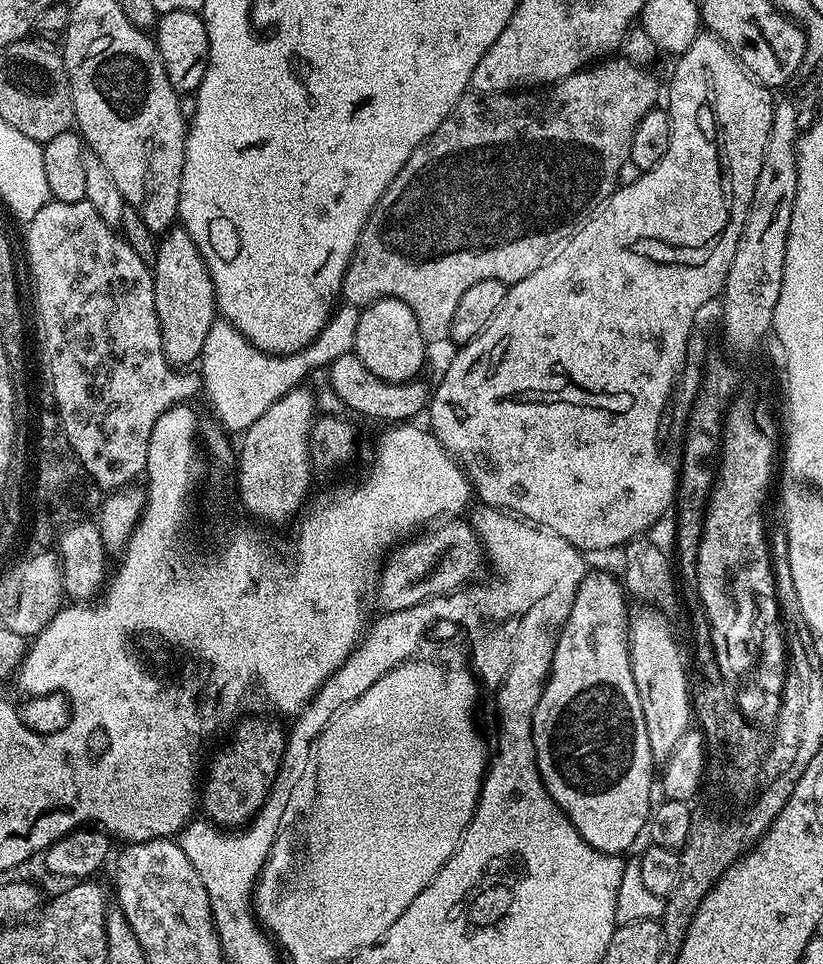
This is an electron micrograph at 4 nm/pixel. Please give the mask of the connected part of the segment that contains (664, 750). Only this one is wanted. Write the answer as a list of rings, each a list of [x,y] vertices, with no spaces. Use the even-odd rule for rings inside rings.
[[[640,606],[628,621],[628,657],[638,686],[638,702],[642,702],[642,718],[646,722],[646,738],[650,738],[652,759],[665,762],[683,735],[694,724],[694,696],[688,693],[688,672],[684,669],[684,656],[672,637],[672,628],[657,609]]]

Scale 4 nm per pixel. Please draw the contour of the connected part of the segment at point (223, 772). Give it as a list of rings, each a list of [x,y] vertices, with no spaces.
[[[260,716],[242,720],[231,729],[232,737],[209,760],[207,757],[198,788],[198,804],[202,812],[204,808],[203,815],[224,830],[240,830],[255,820],[257,812],[270,799],[268,791],[280,772],[280,763],[286,760],[285,725]]]

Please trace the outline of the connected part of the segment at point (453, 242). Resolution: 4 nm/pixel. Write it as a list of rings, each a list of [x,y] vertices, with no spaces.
[[[604,58],[591,66],[585,66],[579,72],[557,80],[555,84],[543,90],[517,90],[515,92],[493,92],[491,94],[466,94],[450,110],[450,114],[410,154],[410,158],[398,170],[398,174],[390,182],[390,186],[382,194],[382,198],[368,215],[364,229],[356,243],[354,254],[348,260],[348,268],[344,271],[342,296],[347,303],[357,306],[373,304],[375,300],[401,300],[414,310],[414,318],[418,318],[418,330],[422,330],[425,345],[432,346],[439,340],[449,339],[450,318],[454,318],[454,310],[458,306],[458,298],[474,286],[474,282],[497,280],[509,286],[518,283],[534,270],[538,270],[544,261],[553,255],[558,241],[563,242],[585,223],[593,214],[604,207],[605,200],[616,191],[618,185],[618,169],[626,162],[630,154],[630,146],[634,138],[634,130],[638,122],[653,108],[657,107],[656,80],[648,73],[647,67],[632,64],[623,58]]]

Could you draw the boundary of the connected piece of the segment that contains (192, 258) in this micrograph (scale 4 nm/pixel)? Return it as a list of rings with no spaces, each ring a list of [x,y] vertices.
[[[183,226],[169,228],[159,240],[152,281],[154,310],[158,314],[162,334],[162,350],[173,366],[192,366],[199,361],[206,334],[210,334],[210,326],[218,319],[216,291],[198,246],[194,246],[190,234]]]

